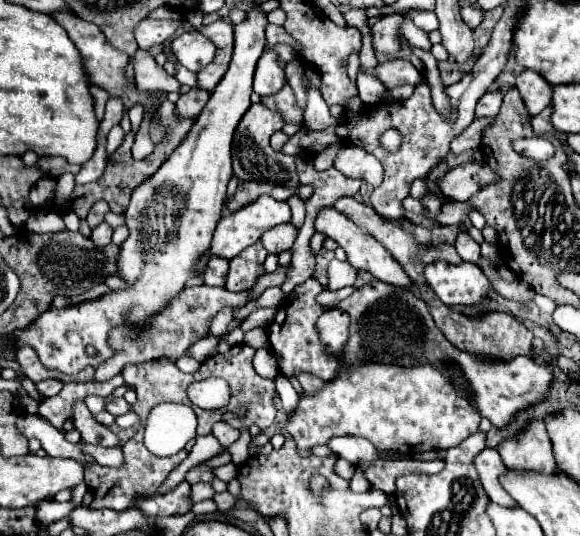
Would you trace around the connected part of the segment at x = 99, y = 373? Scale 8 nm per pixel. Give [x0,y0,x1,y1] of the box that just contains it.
[94,285,250,381]

